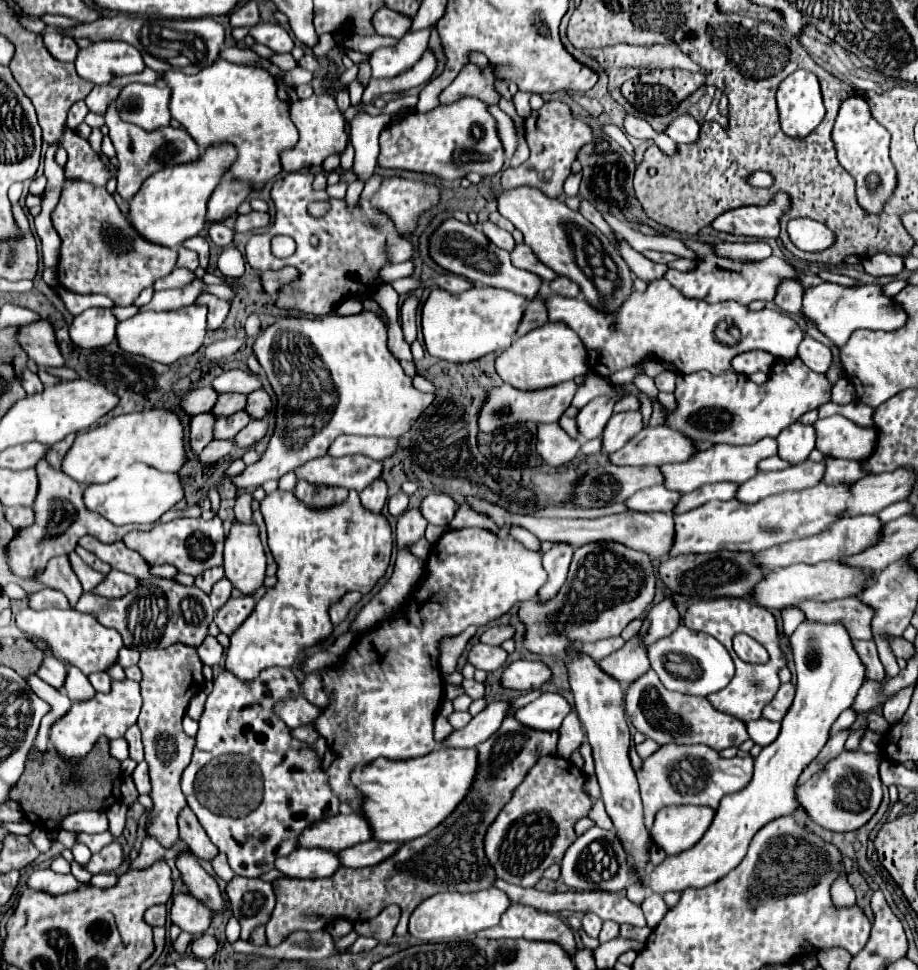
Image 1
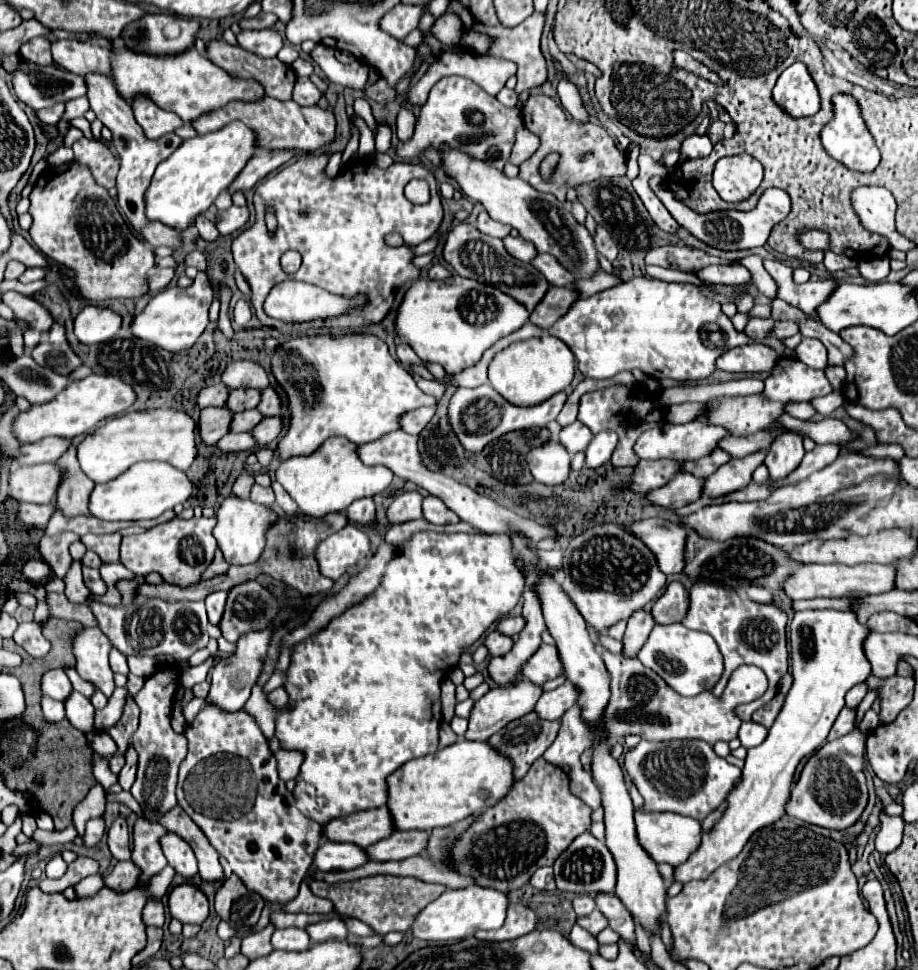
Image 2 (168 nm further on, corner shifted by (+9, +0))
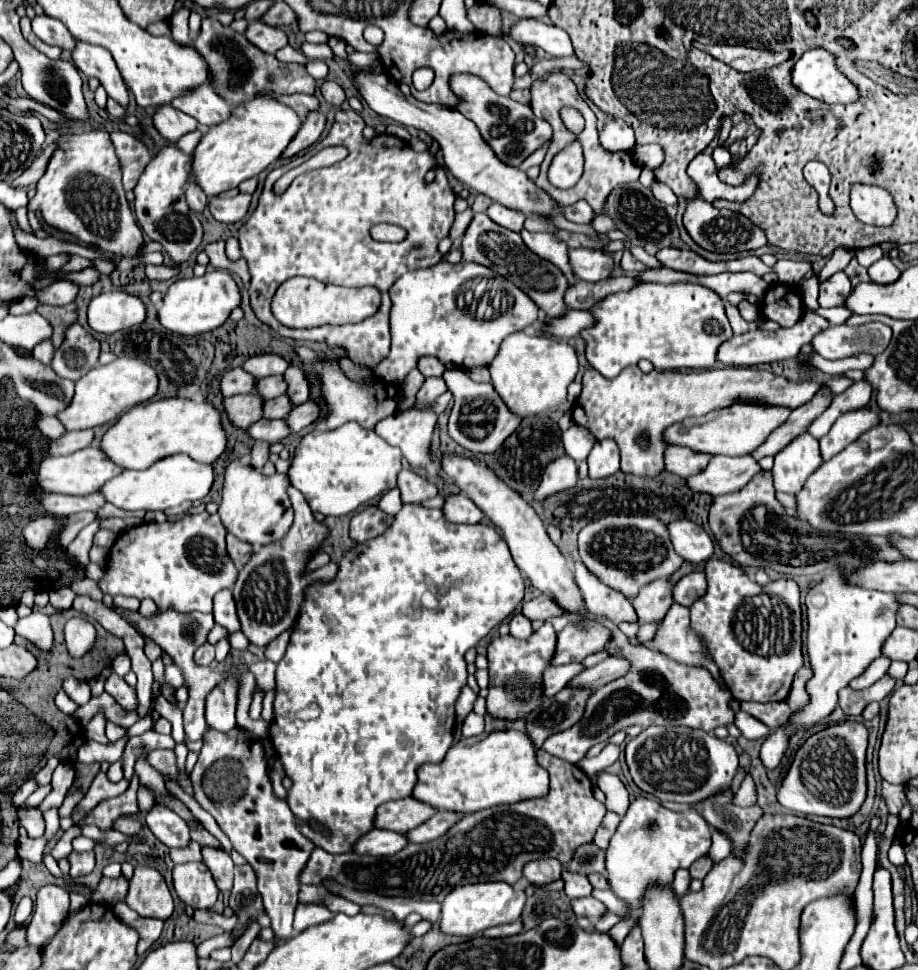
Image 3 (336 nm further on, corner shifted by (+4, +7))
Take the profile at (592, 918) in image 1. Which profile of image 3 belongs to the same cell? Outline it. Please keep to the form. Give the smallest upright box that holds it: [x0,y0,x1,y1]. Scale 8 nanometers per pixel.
[561,869,591,899]

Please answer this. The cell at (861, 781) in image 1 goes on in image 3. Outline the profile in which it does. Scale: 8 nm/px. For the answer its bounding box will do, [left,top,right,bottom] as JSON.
[777,719,867,819]

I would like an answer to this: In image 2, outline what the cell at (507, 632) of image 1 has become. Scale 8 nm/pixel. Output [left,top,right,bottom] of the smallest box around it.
[494,616,524,636]

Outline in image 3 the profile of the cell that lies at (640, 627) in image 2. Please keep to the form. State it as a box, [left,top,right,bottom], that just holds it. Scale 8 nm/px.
[633,577,675,623]

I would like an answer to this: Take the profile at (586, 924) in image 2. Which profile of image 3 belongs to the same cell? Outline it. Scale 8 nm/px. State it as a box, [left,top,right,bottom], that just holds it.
[571,897,607,919]

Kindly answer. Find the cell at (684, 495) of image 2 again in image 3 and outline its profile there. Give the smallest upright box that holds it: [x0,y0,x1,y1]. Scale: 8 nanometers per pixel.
[687,455,761,497]

